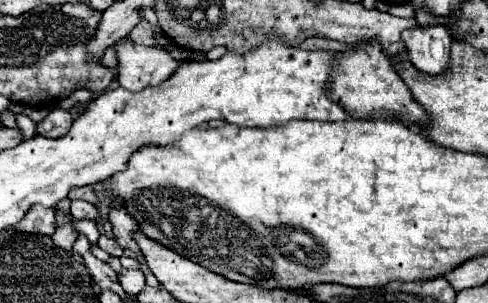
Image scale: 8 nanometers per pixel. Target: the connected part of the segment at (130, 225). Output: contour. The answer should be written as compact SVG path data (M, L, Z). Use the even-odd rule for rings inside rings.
M115 206L109 214L109 222L113 224L113 234L115 234L115 240L125 248L125 250L133 250L133 234L139 232L139 226L137 222L127 216L123 212L123 208Z

